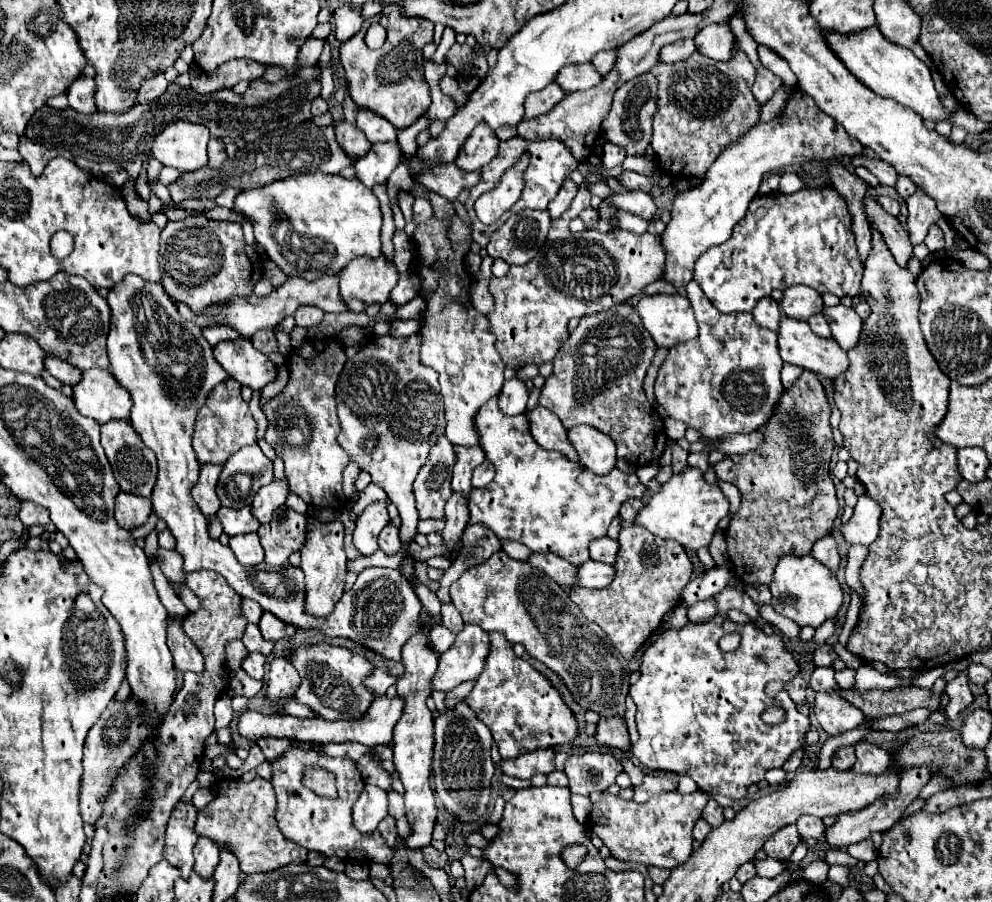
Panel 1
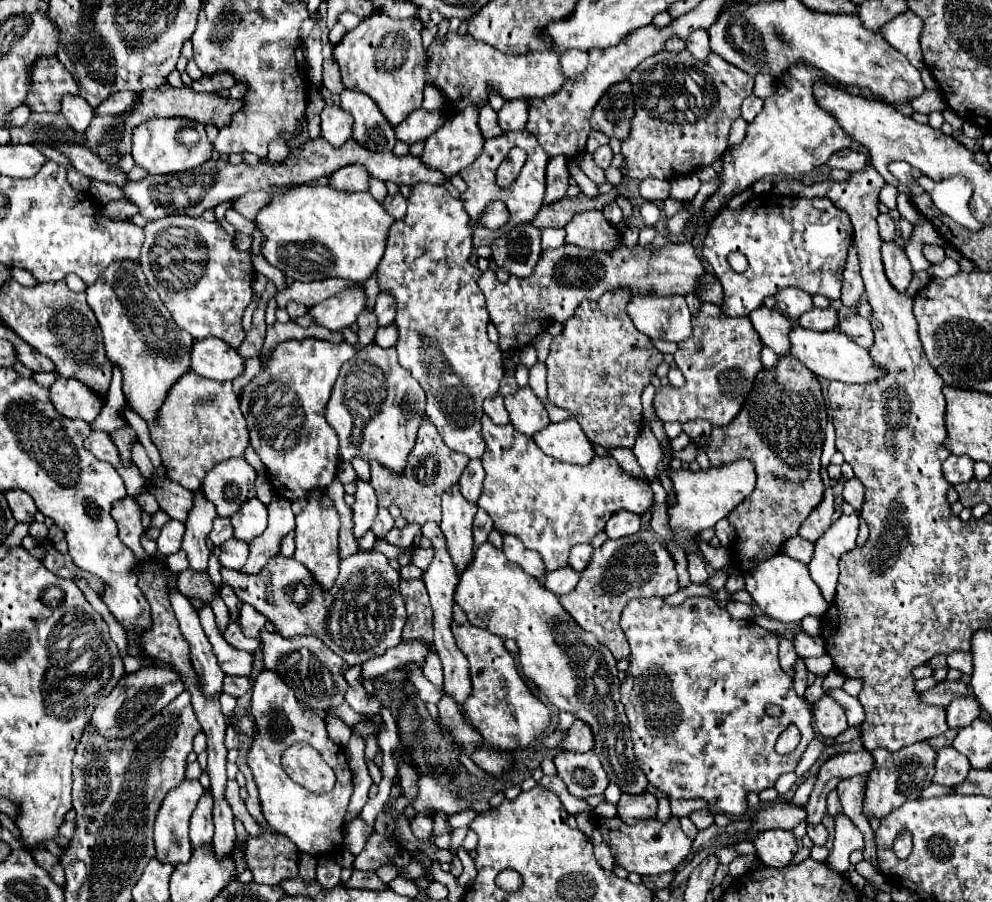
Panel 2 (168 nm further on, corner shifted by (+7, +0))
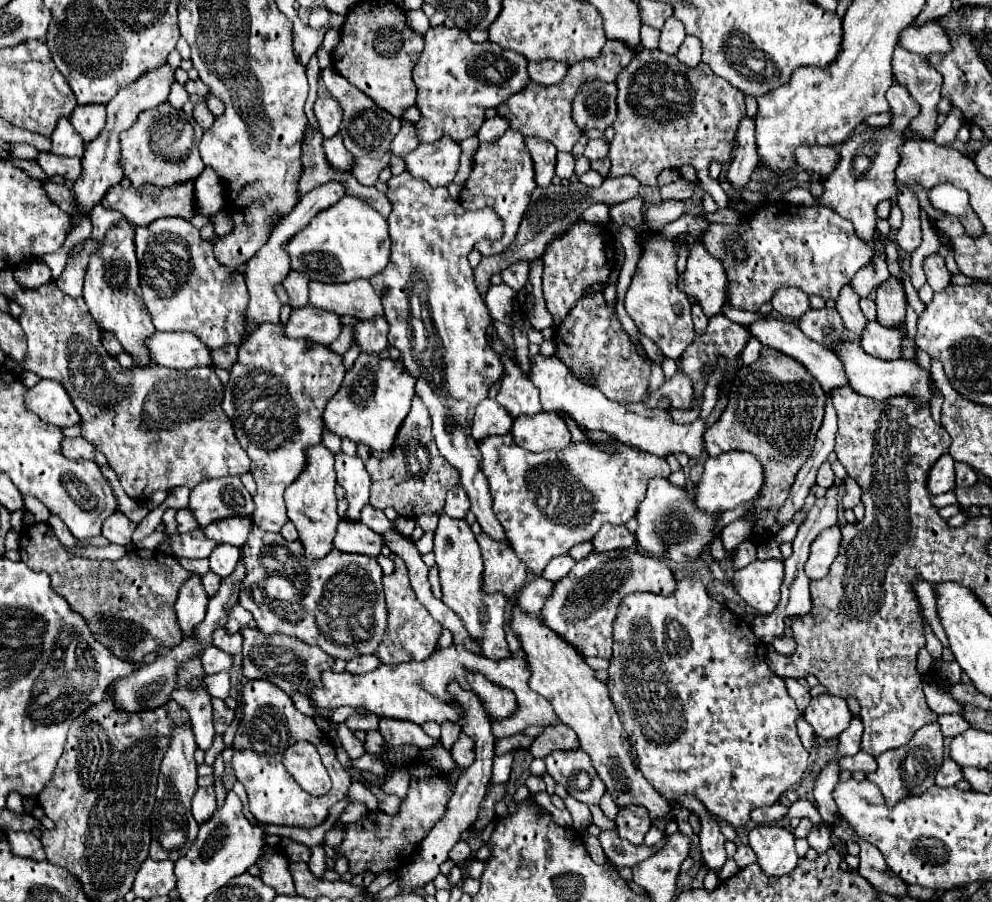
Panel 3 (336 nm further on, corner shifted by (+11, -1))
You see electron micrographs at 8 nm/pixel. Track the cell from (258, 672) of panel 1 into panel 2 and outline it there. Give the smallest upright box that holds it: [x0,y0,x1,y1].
[199,604,253,676]

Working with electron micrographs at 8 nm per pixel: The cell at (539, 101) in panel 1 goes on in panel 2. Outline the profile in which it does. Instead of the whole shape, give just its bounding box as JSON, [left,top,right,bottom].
[499,98,529,132]

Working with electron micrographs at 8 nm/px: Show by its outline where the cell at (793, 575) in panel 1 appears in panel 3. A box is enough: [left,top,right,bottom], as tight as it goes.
[733,559,783,615]

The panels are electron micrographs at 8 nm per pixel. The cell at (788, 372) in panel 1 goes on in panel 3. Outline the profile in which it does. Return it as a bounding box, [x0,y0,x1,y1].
[741,337,763,365]

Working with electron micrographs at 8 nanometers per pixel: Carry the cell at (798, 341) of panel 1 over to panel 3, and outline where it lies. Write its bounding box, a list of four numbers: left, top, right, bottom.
[833,341,933,405]

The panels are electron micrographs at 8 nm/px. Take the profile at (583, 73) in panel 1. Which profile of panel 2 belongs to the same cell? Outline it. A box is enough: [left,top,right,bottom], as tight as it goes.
[425,32,565,112]

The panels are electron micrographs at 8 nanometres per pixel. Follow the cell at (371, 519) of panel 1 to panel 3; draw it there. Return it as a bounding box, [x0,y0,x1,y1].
[335,451,371,523]

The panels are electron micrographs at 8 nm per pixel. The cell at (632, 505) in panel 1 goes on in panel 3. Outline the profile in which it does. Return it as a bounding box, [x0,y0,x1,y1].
[591,523,635,553]

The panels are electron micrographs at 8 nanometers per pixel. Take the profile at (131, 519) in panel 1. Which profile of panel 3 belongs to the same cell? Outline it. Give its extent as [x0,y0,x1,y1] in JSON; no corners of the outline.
[101,513,135,545]

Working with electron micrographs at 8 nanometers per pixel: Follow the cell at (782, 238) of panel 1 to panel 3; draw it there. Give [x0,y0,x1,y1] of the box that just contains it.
[703,201,877,311]

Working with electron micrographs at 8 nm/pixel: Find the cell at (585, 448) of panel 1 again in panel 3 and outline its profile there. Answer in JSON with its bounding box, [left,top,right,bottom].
[511,411,571,453]

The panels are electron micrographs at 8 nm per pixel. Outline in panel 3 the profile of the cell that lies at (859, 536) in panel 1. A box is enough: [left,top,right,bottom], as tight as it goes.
[805,527,841,579]

